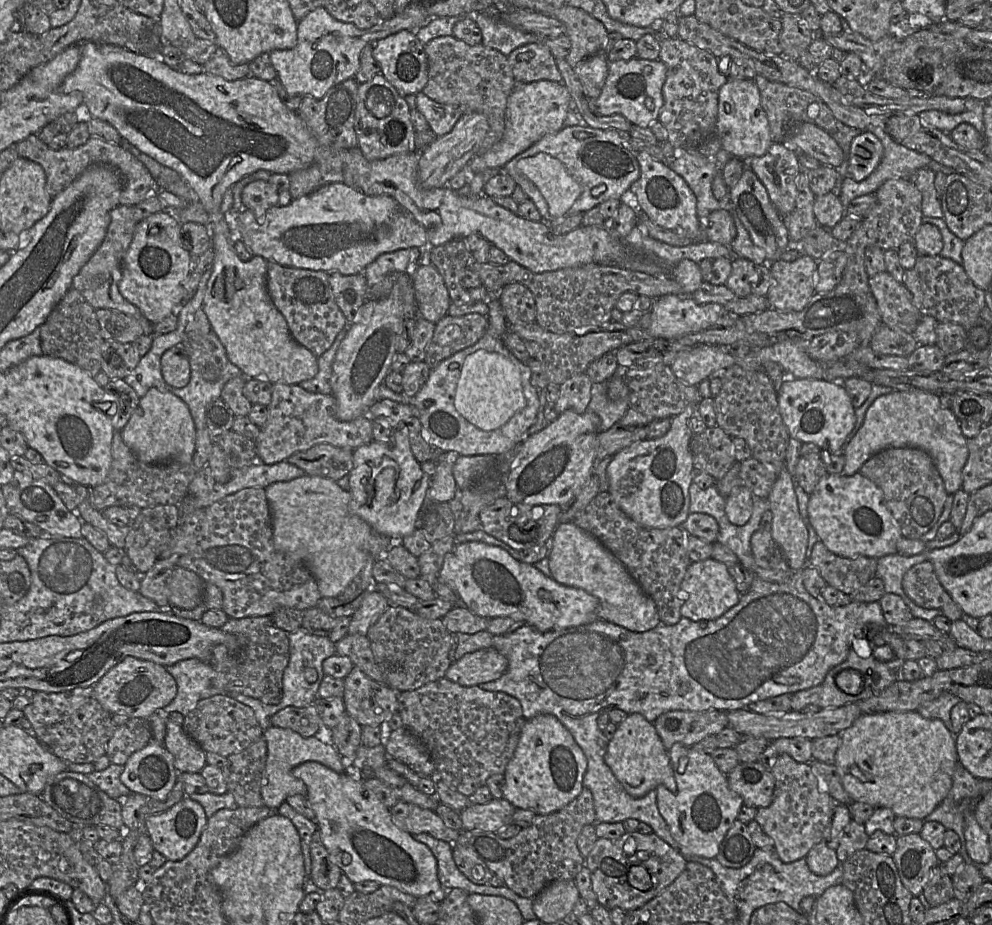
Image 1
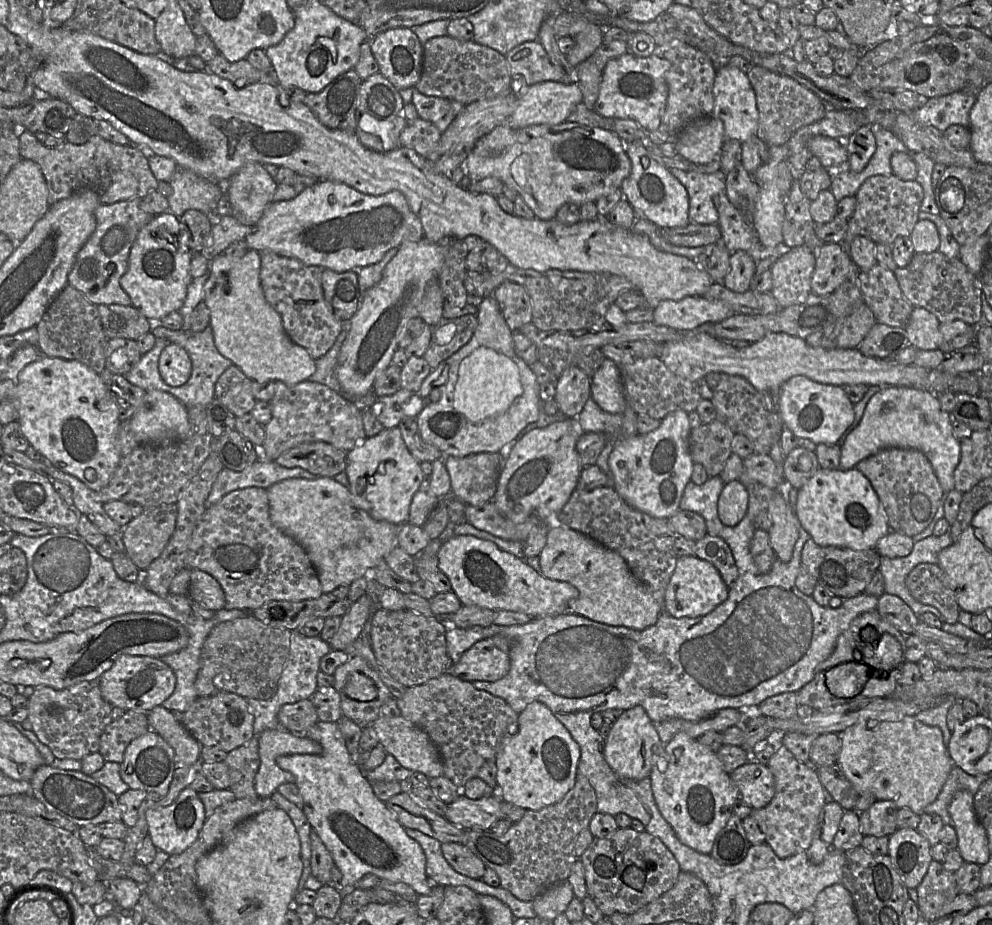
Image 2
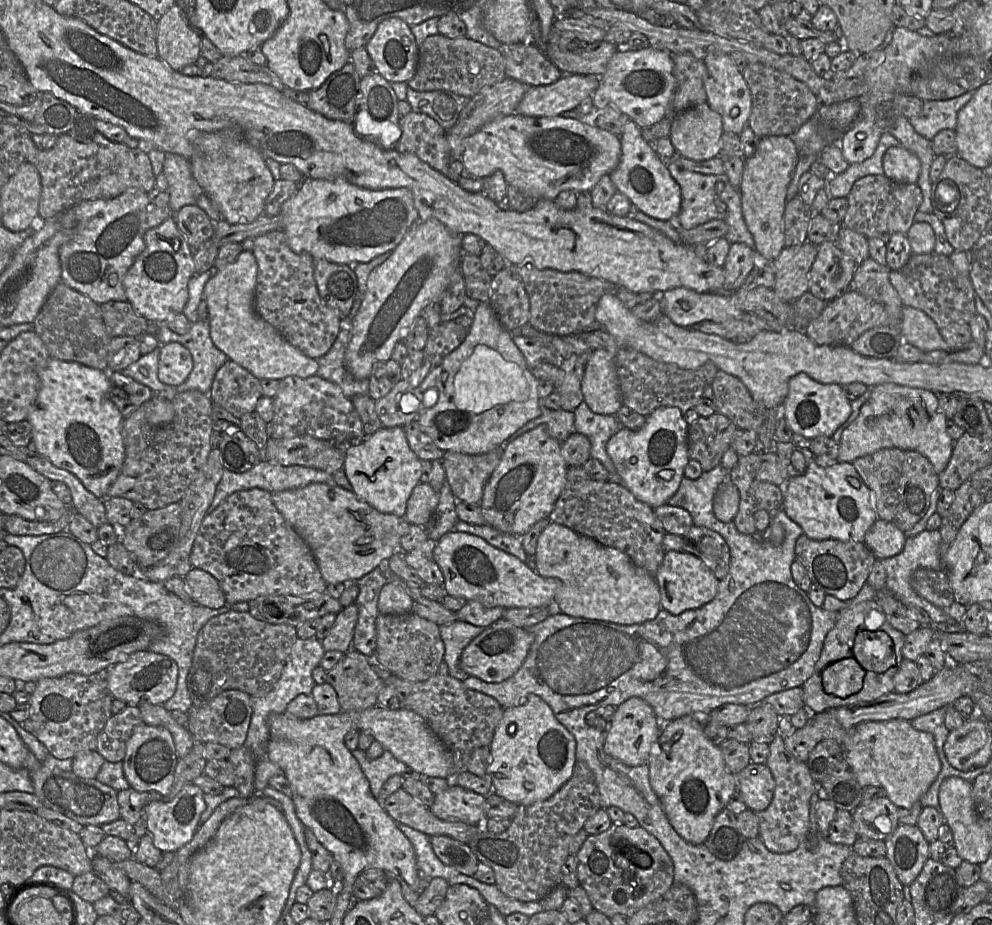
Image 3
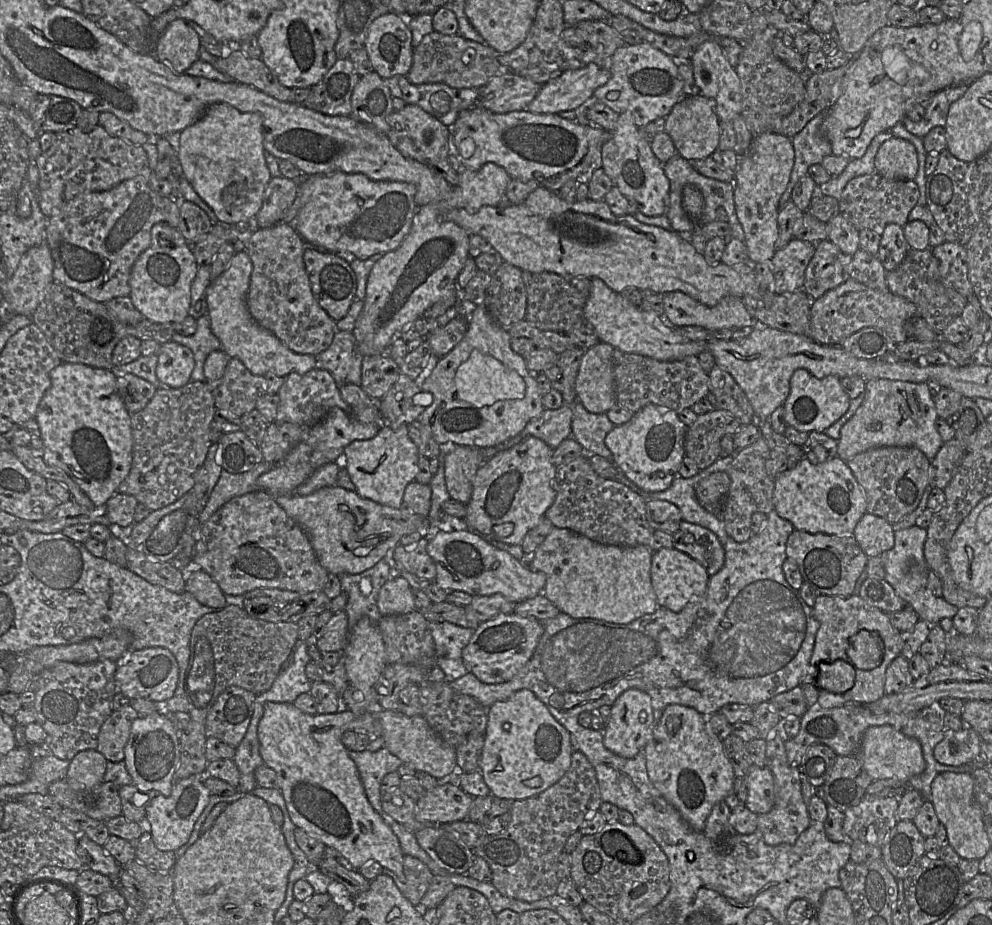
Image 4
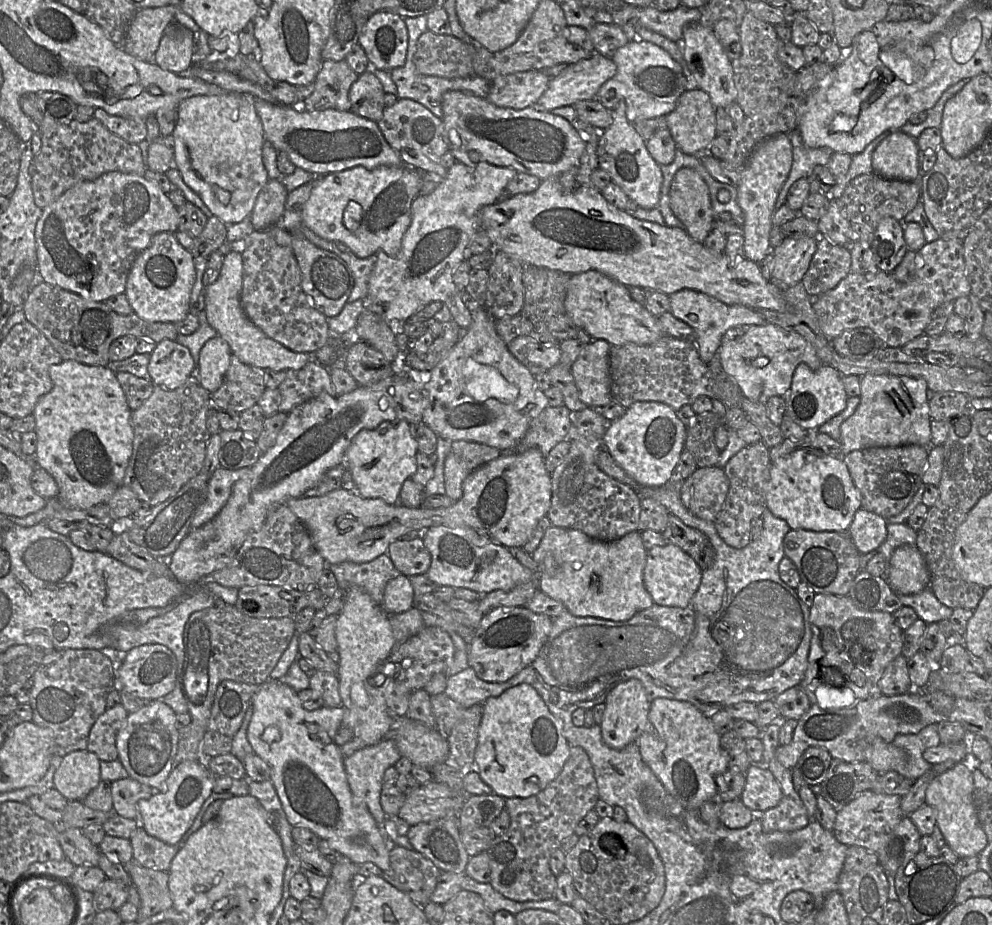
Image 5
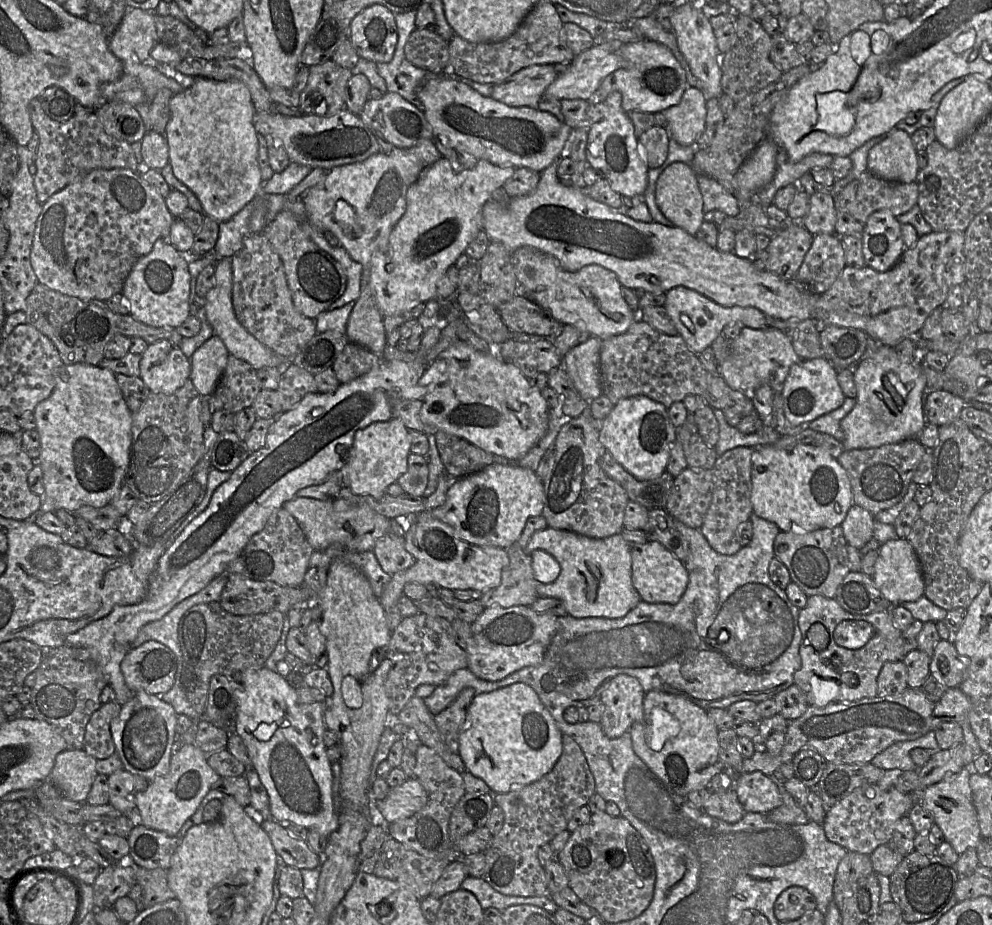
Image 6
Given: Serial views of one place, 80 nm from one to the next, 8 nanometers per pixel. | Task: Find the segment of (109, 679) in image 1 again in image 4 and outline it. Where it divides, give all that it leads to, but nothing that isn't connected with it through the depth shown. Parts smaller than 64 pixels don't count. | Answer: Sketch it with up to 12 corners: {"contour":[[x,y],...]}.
{"contour":[[168,649],[128,651],[117,692],[160,705],[173,696],[179,668]]}

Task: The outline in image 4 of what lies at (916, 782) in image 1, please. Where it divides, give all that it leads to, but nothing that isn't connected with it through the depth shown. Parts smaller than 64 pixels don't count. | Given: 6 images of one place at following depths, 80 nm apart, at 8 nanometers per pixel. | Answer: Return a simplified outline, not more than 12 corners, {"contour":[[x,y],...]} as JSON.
{"contour":[[869,727],[856,755],[873,780],[908,783],[926,768],[921,744]]}

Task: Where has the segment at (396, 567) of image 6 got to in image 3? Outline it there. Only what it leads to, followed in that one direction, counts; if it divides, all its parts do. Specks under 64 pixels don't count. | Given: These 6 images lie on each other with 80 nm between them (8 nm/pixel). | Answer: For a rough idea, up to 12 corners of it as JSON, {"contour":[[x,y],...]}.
{"contour":[[428,538],[404,560],[425,583],[442,586],[444,576]]}

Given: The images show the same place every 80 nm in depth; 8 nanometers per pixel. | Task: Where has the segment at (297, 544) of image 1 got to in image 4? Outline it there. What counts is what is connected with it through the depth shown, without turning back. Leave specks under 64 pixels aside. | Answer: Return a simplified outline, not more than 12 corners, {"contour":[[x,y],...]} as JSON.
{"contour":[[342,487],[272,495],[328,573],[360,574],[428,517]]}

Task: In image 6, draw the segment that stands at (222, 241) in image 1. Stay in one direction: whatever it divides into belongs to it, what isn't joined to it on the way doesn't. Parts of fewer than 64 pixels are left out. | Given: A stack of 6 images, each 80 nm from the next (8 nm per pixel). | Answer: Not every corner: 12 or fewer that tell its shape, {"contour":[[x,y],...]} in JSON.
{"contour":[[232,260],[217,262],[204,298],[207,320],[229,354],[255,370],[289,358],[264,346],[233,308]]}

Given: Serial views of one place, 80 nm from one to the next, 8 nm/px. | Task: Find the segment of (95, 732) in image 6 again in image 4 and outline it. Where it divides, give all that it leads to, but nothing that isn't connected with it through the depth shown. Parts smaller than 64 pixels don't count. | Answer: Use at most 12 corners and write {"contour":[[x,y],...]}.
{"contour":[[128,704],[112,711],[96,750],[109,762],[124,759],[138,713]]}

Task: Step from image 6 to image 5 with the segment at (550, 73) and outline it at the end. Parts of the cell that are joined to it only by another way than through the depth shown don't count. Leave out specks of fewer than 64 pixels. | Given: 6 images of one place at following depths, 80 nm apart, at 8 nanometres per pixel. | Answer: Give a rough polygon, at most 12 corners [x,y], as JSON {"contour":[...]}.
{"contour":[[541,70],[499,76],[486,99],[502,108],[536,105],[550,78]]}

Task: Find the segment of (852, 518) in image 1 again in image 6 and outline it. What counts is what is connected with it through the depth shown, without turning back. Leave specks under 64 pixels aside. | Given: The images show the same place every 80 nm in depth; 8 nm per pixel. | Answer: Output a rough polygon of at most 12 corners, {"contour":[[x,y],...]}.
{"contour":[[821,447],[754,449],[753,513],[782,532],[840,526],[845,469]]}

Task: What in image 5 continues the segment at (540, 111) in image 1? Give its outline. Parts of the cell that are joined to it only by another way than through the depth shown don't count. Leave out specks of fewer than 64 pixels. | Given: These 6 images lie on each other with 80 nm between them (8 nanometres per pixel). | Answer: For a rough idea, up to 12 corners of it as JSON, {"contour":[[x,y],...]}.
{"contour":[[593,52],[550,79],[534,107],[551,111],[592,100],[616,72]]}

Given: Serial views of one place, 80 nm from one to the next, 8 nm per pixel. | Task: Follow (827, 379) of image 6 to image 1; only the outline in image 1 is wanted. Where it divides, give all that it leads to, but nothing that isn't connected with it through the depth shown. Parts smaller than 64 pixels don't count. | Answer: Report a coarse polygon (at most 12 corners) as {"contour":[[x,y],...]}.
{"contour":[[783,381],[790,437],[840,451],[856,423],[843,383]]}

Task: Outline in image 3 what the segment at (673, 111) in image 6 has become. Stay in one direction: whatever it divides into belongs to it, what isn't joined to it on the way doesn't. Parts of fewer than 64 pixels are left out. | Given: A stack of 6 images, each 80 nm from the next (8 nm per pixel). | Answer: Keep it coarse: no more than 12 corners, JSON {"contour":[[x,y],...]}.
{"contour":[[702,103],[672,117],[677,154],[719,156],[720,114]]}

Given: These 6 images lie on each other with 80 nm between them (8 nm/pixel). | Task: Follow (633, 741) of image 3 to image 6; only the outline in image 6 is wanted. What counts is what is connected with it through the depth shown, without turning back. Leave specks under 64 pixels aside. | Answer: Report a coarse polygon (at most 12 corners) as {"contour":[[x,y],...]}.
{"contour":[[628,674],[601,693],[601,727],[621,737],[644,717],[645,692]]}

